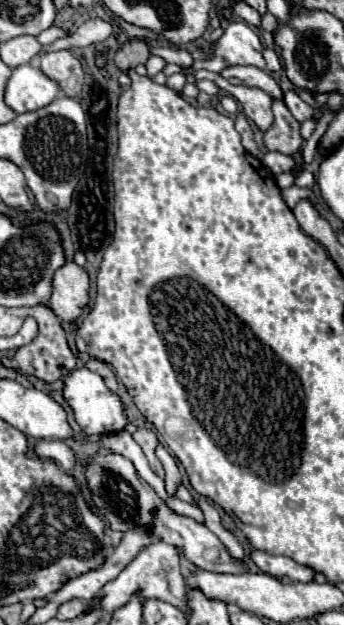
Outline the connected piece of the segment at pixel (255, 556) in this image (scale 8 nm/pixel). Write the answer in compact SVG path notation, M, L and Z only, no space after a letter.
M254 550L250 558L262 572L272 574L276 578L290 578L292 582L312 582L316 576L316 572L310 566L302 566L286 556L268 556L266 552Z

